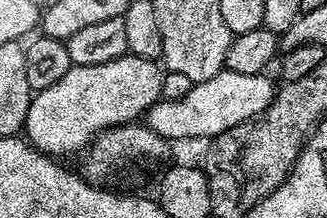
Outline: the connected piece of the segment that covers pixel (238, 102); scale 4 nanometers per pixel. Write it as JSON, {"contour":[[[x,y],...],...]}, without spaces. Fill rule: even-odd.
{"contour":[[[222,70],[213,78],[194,84],[183,98],[158,100],[149,107],[143,122],[167,142],[201,139],[204,141],[206,138],[218,136],[223,134],[223,130],[239,126],[239,122],[252,120],[260,112],[267,110],[275,95],[275,84],[272,84],[267,77],[265,74],[252,76]]]}

